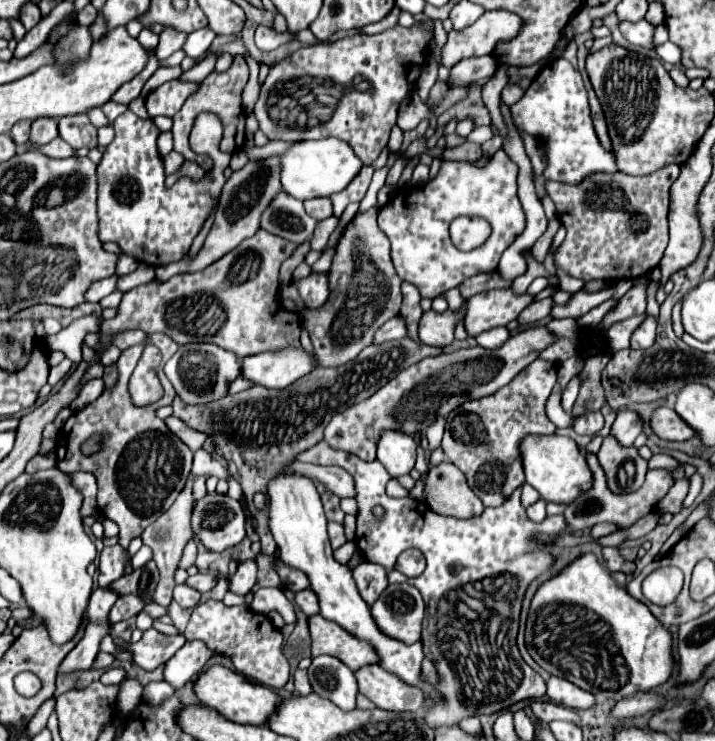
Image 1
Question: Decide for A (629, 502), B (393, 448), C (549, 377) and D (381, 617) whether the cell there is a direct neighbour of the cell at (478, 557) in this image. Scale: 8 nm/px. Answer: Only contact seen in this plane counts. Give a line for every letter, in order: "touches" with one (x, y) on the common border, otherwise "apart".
A: touches (565, 521)
B: touches (384, 467)
C: touches (505, 500)
D: touches (407, 583)

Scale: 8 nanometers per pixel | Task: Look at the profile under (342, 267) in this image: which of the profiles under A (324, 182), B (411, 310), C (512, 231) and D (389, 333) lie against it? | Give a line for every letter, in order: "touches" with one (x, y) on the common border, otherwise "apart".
A: apart
B: touches (402, 298)
C: touches (390, 247)
D: touches (381, 325)

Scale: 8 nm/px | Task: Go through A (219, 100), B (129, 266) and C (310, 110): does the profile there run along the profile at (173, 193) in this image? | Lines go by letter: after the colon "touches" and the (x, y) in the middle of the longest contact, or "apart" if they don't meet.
A: touches (225, 151)
B: touches (131, 257)
C: apart

